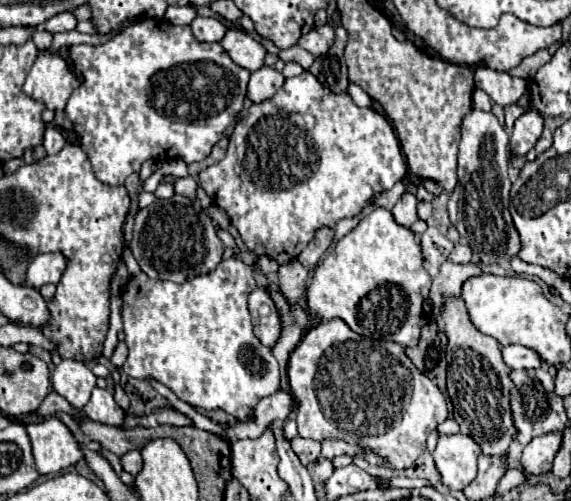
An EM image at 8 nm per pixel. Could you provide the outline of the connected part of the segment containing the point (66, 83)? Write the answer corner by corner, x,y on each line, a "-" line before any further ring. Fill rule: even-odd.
40,51
32,69
26,75
22,91
46,105
46,109
58,111
66,107
72,91
80,85
68,61
64,61
58,53
50,55
48,51

